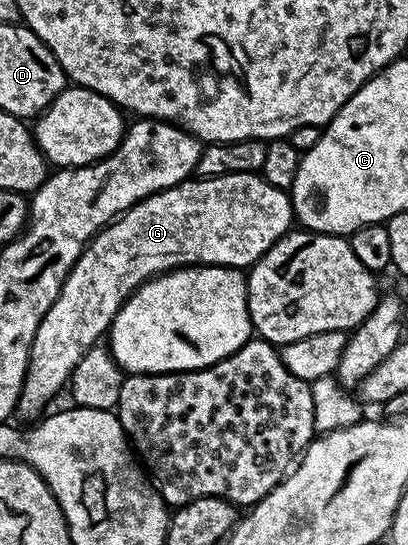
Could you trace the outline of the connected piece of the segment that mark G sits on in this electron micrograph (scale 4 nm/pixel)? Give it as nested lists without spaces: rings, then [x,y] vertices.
[[[253,171],[212,179],[192,177],[176,187],[159,191],[148,199],[134,203],[92,237],[79,254],[79,260],[71,266],[71,272],[61,285],[57,301],[53,301],[49,313],[41,317],[41,325],[37,325],[37,333],[33,337],[25,381],[19,394],[18,418],[35,421],[48,410],[46,407],[50,405],[51,398],[62,387],[64,390],[68,386],[73,369],[77,369],[77,361],[81,361],[87,350],[102,340],[99,339],[102,335],[104,338],[110,332],[111,322],[117,317],[123,302],[147,280],[164,275],[166,271],[178,271],[181,267],[250,269],[292,227],[290,194],[269,185],[262,174]]]

